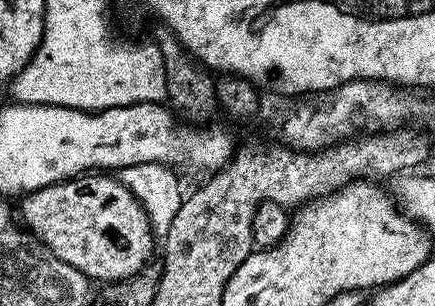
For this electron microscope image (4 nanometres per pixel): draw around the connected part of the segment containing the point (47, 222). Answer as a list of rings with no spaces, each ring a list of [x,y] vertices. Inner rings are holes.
[[[87,172],[79,177],[70,178],[67,182],[57,182],[52,184],[48,188],[40,188],[39,190],[33,190],[31,194],[25,195],[21,199],[22,202],[22,218],[20,222],[25,229],[29,230],[34,235],[35,239],[41,245],[45,246],[51,254],[55,254],[60,260],[64,260],[64,264],[72,264],[72,268],[76,268],[81,274],[86,275],[91,280],[97,280],[99,278],[102,284],[113,284],[121,282],[125,279],[134,277],[139,270],[143,269],[147,265],[146,262],[150,258],[150,253],[154,250],[154,237],[156,237],[155,231],[150,225],[150,214],[144,207],[138,203],[138,198],[125,186],[122,182],[117,182],[117,177],[111,176],[106,172]]]

